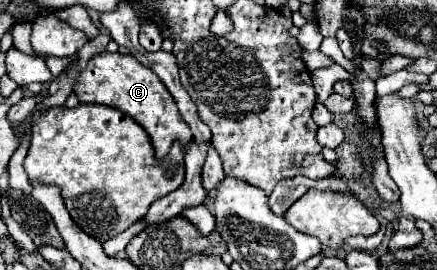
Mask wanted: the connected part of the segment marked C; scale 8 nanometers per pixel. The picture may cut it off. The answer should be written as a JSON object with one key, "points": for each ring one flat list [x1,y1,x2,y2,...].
{"points":[[103,51,95,57,91,57,85,65,85,69,79,73,73,93,81,103,99,103,107,107,115,107,121,113,133,117,151,137,151,143,155,147,155,155,163,159,169,153,169,147,175,139,181,141,183,149,191,143,191,129,187,123,179,117,179,111,175,107,175,101,171,93,163,87,161,79,141,65,133,55,121,55,121,53,109,53]]}

